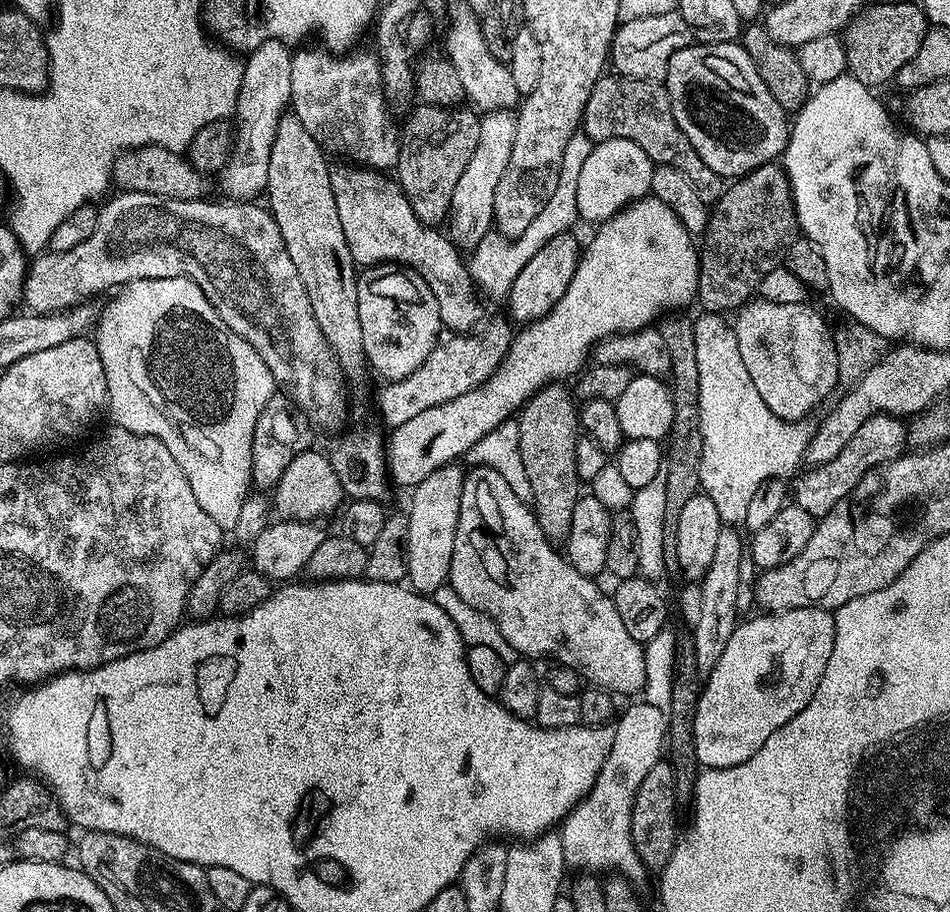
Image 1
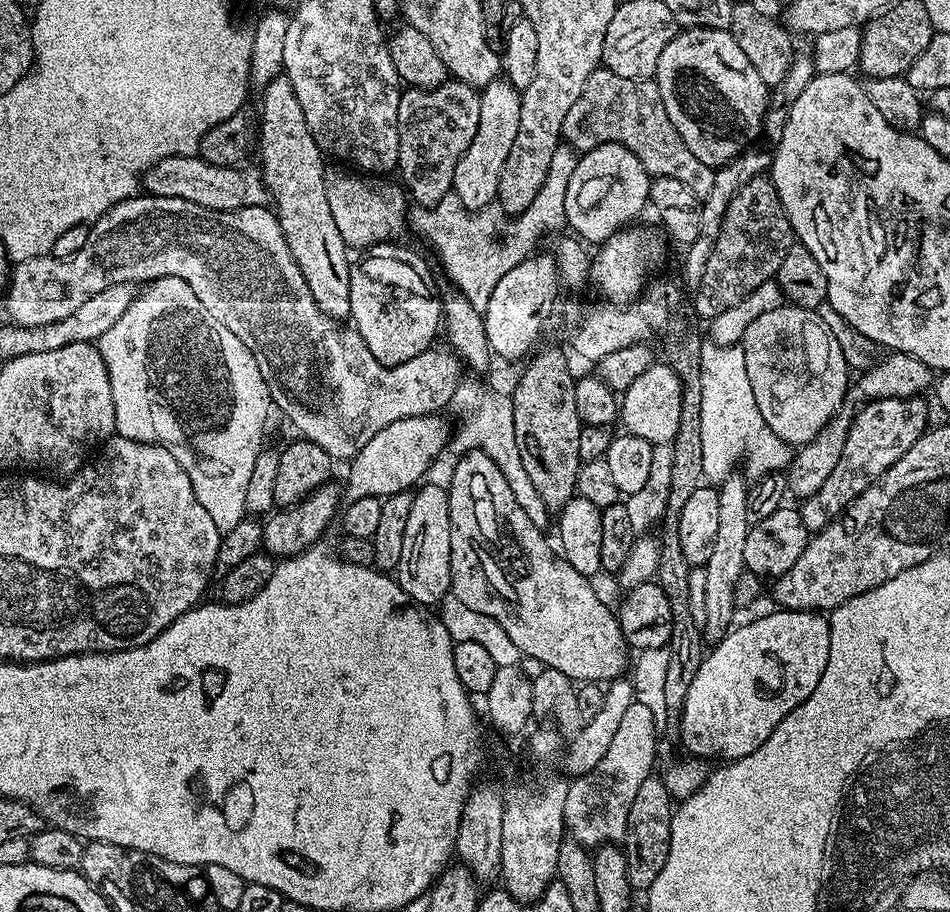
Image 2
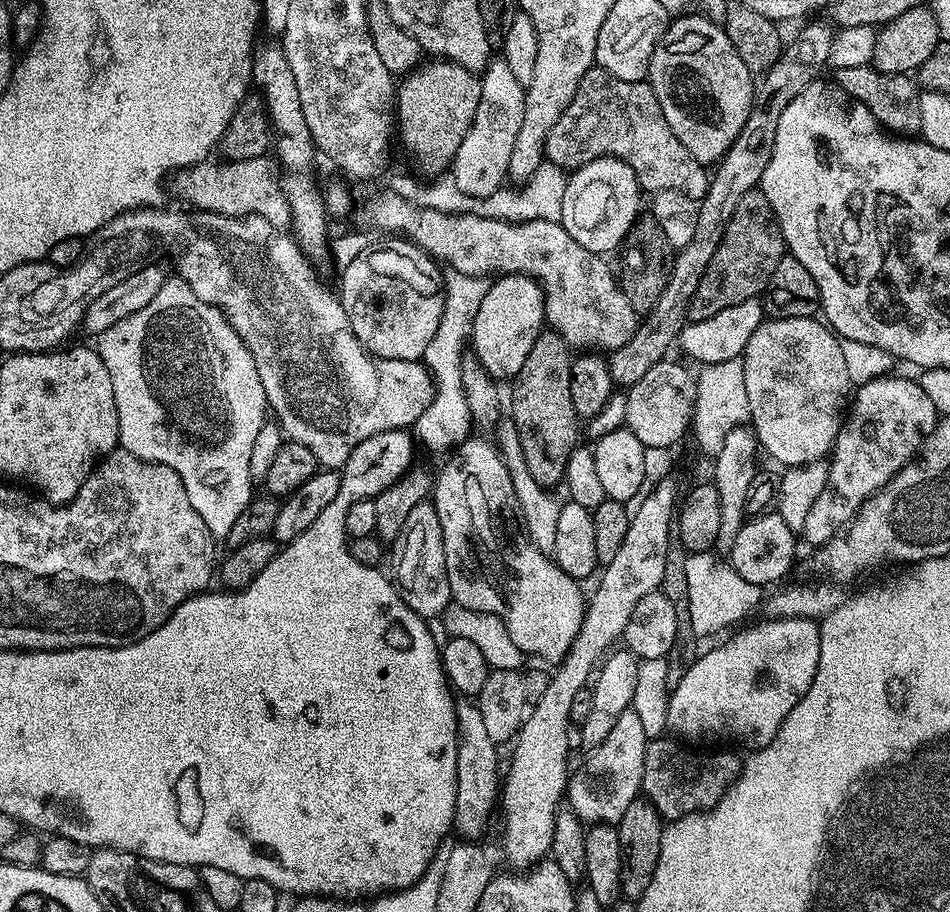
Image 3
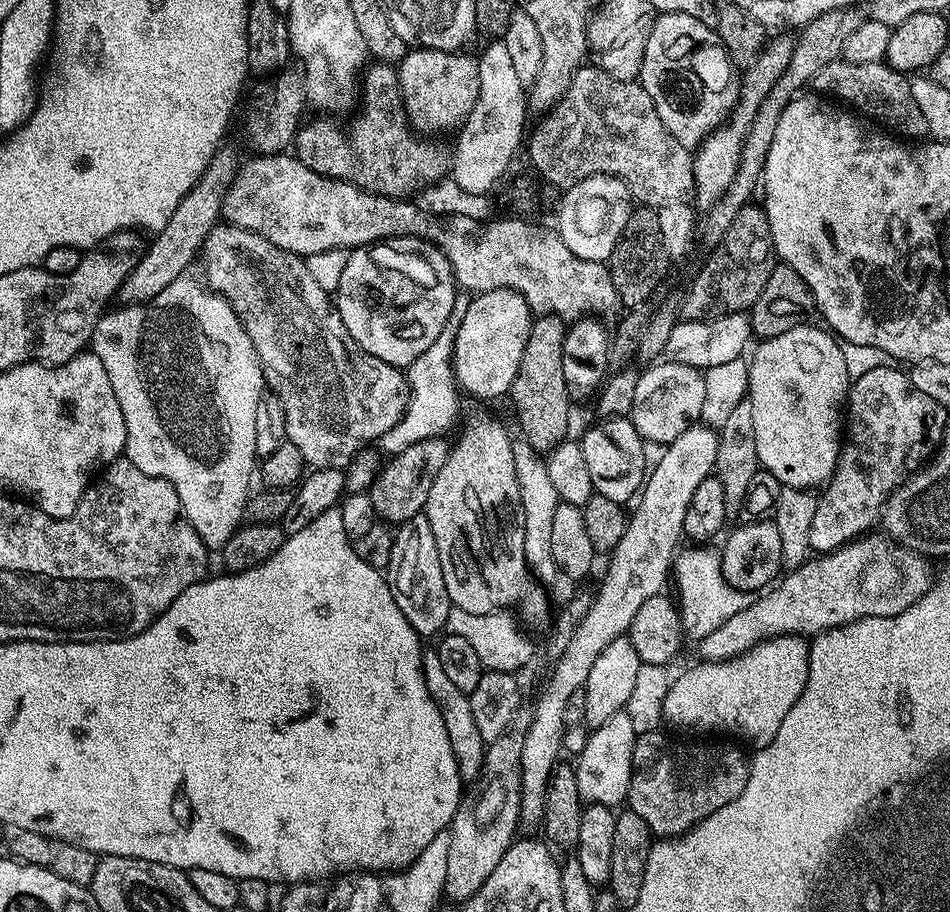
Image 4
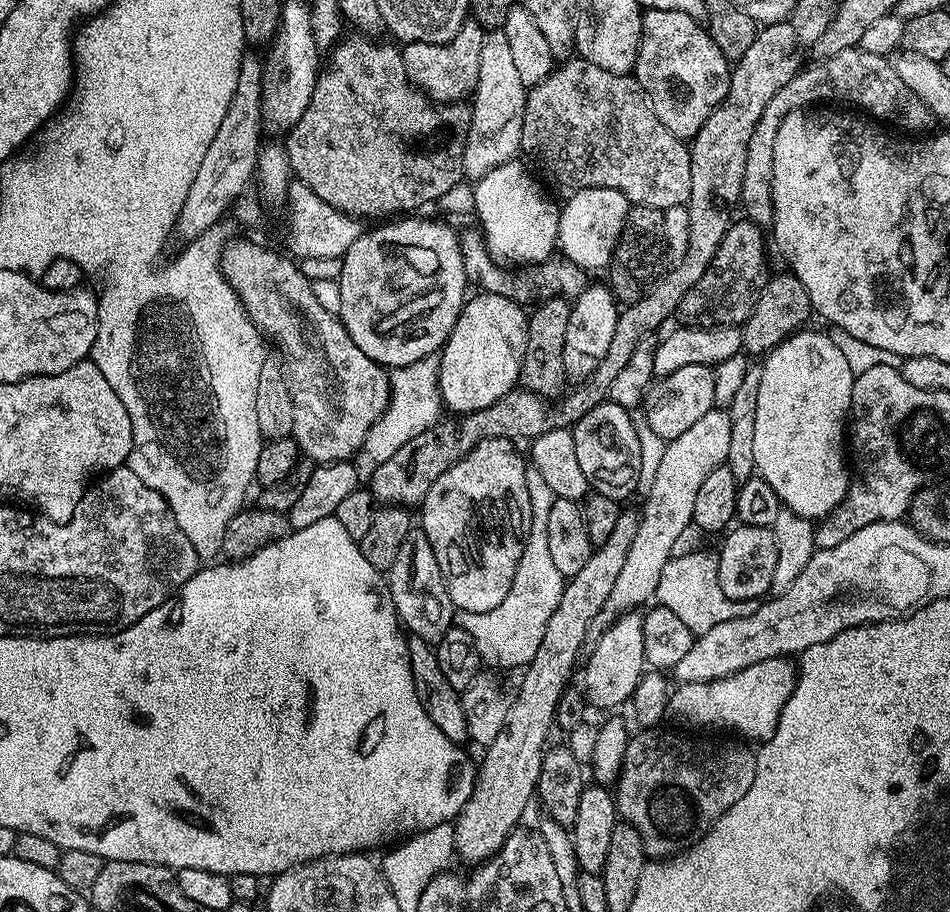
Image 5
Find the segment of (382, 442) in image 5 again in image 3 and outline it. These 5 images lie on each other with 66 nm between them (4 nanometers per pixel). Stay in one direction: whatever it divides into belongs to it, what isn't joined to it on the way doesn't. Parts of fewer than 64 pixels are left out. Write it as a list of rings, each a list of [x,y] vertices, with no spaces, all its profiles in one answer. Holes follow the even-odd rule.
[[[452,272],[448,274],[448,277],[446,275],[443,277],[442,318],[438,322],[438,330],[434,330],[434,338],[430,338],[430,346],[426,346],[422,357],[424,367],[432,375],[436,393],[432,395],[430,406],[426,406],[426,410],[416,419],[414,425],[415,439],[419,443],[421,440],[432,452],[445,451],[444,453],[447,453],[463,444],[469,435],[468,424],[473,423],[473,418],[462,386],[460,358],[469,343],[472,335],[472,319],[474,314],[478,314],[478,306],[482,306],[482,298],[486,298],[488,285],[487,279],[478,276],[463,276],[461,272]]]

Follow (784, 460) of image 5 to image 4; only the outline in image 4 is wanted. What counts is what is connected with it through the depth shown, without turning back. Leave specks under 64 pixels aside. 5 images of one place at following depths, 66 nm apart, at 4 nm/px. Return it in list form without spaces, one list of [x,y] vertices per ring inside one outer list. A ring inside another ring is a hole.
[[[805,322],[795,324],[784,334],[761,339],[757,343],[760,345],[751,349],[752,356],[750,352],[748,360],[746,398],[754,406],[754,442],[758,442],[760,467],[774,474],[785,488],[819,489],[831,480],[840,457],[842,417],[850,387],[848,360],[840,349],[841,341],[831,331],[820,328],[815,328],[812,322]]]

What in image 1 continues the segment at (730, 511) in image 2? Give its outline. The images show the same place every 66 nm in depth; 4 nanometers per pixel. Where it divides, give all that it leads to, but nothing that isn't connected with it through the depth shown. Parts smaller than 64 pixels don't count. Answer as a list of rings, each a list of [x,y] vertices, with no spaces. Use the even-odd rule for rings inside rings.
[[[721,527],[710,570],[706,570],[703,580],[698,584],[701,592],[701,609],[690,637],[700,674],[712,672],[714,666],[718,666],[718,660],[726,650],[726,642],[730,642],[730,634],[734,634],[738,623],[736,603],[740,600],[740,562],[746,558],[746,544],[745,541],[740,541],[740,536],[736,532],[739,531],[735,527]]]

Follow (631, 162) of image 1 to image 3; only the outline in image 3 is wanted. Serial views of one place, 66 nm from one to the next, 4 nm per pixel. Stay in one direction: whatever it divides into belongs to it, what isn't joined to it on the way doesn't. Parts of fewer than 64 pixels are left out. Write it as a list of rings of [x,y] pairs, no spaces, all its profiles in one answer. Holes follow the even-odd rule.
[[[613,156],[594,158],[594,162],[586,162],[569,175],[566,194],[562,194],[559,222],[566,234],[586,246],[586,250],[615,253],[623,245],[636,217],[641,215],[640,196],[640,183],[629,164]]]

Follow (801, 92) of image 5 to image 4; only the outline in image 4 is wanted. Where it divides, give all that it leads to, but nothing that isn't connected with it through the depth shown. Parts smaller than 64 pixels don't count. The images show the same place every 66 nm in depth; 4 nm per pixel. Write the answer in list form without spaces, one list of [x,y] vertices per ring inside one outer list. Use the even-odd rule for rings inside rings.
[[[841,58],[822,66],[822,70],[818,70],[812,79],[811,87],[817,93],[827,94],[829,97],[837,96],[838,99],[845,100],[845,102],[840,101],[845,105],[853,104],[848,106],[873,121],[881,120],[882,123],[897,128],[892,130],[899,133],[901,137],[928,136],[928,123],[918,102],[914,100],[911,79],[905,73],[899,72],[897,68],[891,68],[887,62],[850,62]]]

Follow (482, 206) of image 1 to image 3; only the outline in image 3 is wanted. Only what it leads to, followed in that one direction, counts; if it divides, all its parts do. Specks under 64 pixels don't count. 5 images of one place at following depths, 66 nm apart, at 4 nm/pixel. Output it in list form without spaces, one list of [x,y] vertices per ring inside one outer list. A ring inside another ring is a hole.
[[[502,58],[488,61],[480,76],[480,85],[482,98],[478,102],[478,114],[474,114],[474,122],[470,130],[466,130],[466,138],[462,138],[462,146],[458,146],[458,154],[454,154],[450,165],[450,173],[456,179],[459,189],[471,196],[494,194],[505,187],[510,154],[514,151],[514,141],[522,126],[526,91],[525,85],[514,78],[510,66],[506,66]]]

